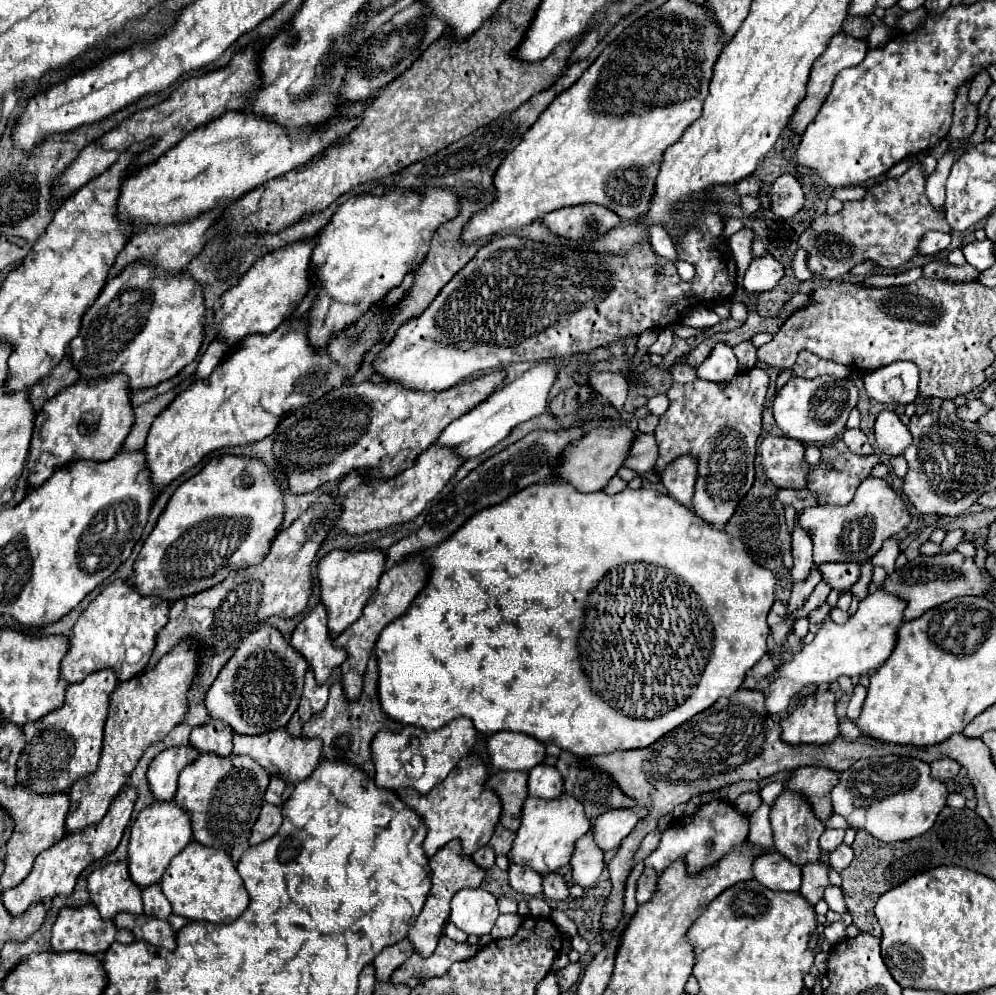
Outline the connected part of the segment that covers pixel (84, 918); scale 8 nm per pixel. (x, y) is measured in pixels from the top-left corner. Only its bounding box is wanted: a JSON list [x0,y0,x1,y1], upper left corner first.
[52,904,116,956]

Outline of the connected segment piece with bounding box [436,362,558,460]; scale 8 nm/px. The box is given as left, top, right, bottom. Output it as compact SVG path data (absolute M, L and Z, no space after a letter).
M536 364L534 368L530 368L526 374L522 374L520 378L516 378L514 382L502 386L500 390L496 390L488 400L484 400L482 404L478 404L476 408L472 408L468 414L460 416L458 420L454 420L438 438L438 446L452 446L456 448L456 452L468 460L474 458L482 452L486 452L488 448L496 446L500 440L504 440L514 426L528 422L530 418L542 414L546 410L546 400L548 400L548 392L552 388L552 384L558 378L558 366L554 364Z

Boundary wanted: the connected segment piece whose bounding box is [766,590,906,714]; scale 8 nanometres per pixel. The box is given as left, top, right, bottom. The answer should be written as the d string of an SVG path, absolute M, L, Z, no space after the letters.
M876 590L860 602L856 614L850 616L846 624L836 624L830 620L824 622L814 640L806 644L790 662L784 662L776 670L778 678L770 684L770 692L766 696L768 712L788 712L794 698L798 698L798 694L810 684L818 686L822 682L836 682L838 676L864 676L874 668L880 668L896 646L896 636L904 622L904 608L904 598L892 596L884 590Z

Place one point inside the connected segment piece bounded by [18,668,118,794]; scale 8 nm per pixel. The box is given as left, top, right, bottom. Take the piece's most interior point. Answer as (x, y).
(65, 746)

